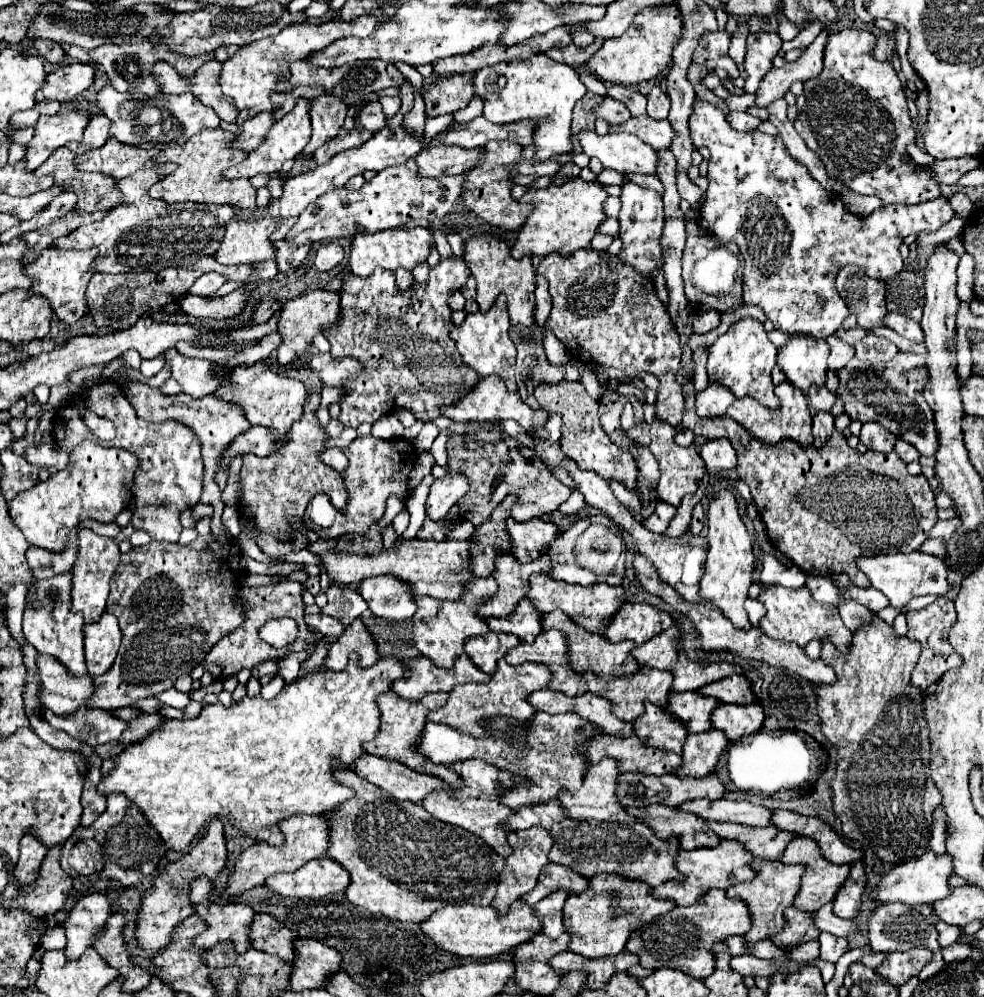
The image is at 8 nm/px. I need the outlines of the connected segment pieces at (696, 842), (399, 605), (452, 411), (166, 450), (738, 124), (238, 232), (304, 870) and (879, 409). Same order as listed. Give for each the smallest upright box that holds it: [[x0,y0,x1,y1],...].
[[630,804,722,850],[360,576,418,620],[442,376,548,430],[82,380,202,542],[726,112,762,132],[214,218,278,264],[266,856,350,900],[838,352,940,456]]

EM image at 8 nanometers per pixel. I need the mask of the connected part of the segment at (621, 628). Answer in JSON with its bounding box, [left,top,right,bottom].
[602,602,664,644]

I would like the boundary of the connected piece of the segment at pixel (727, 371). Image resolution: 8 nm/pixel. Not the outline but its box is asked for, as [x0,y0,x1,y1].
[708,318,778,408]

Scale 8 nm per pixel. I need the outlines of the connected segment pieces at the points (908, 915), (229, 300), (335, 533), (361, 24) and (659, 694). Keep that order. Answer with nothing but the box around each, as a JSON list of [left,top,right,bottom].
[[868,902,946,980],[178,288,250,320],[322,436,418,538],[218,14,378,116],[582,668,674,722]]

